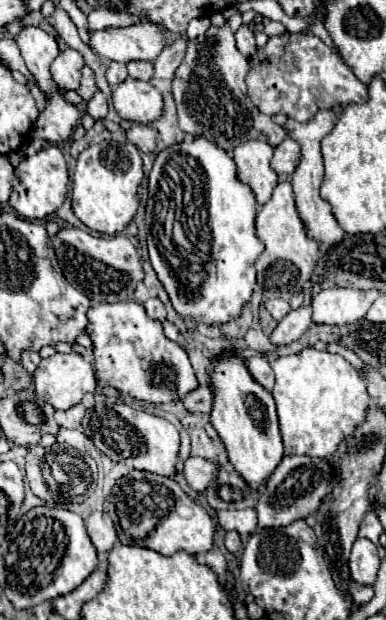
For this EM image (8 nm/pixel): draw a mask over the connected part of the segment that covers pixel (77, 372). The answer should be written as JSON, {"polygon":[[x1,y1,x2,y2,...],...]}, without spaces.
{"polygon":[[54,354,50,358,44,358,36,372,34,372,34,394,50,404,54,410,68,410,76,404,80,404,82,396,88,392,96,390,96,378,94,378,94,368,90,362,86,362,80,354]]}

